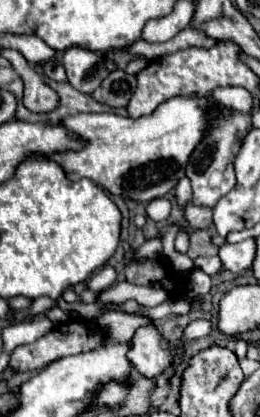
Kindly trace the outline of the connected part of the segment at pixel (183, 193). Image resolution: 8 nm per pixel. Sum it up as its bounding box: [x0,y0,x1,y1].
[176,178,192,204]

